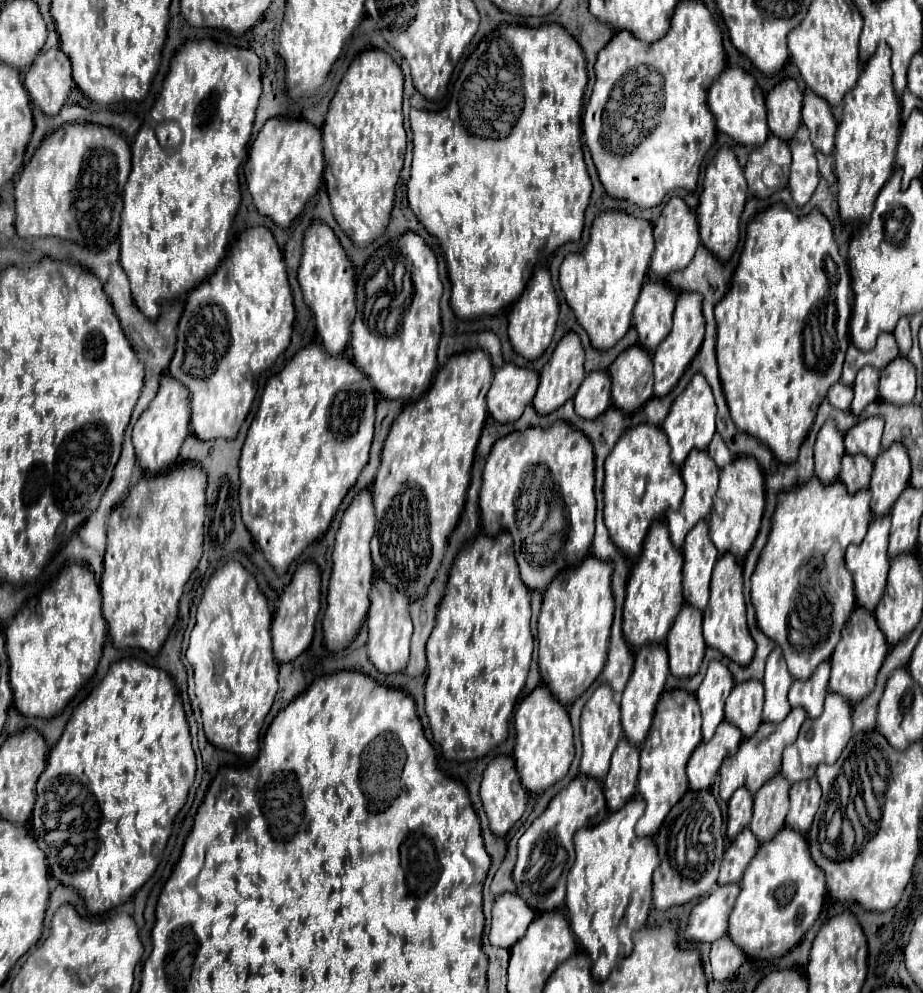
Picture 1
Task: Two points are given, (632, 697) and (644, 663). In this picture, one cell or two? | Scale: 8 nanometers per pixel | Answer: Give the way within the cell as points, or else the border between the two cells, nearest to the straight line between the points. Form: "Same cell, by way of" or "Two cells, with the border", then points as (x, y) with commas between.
Same cell, by way of (637, 680)

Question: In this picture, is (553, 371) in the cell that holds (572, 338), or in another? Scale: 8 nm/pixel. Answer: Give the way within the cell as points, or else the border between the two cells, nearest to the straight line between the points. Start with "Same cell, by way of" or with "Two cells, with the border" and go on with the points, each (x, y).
Same cell, by way of (565, 355)

